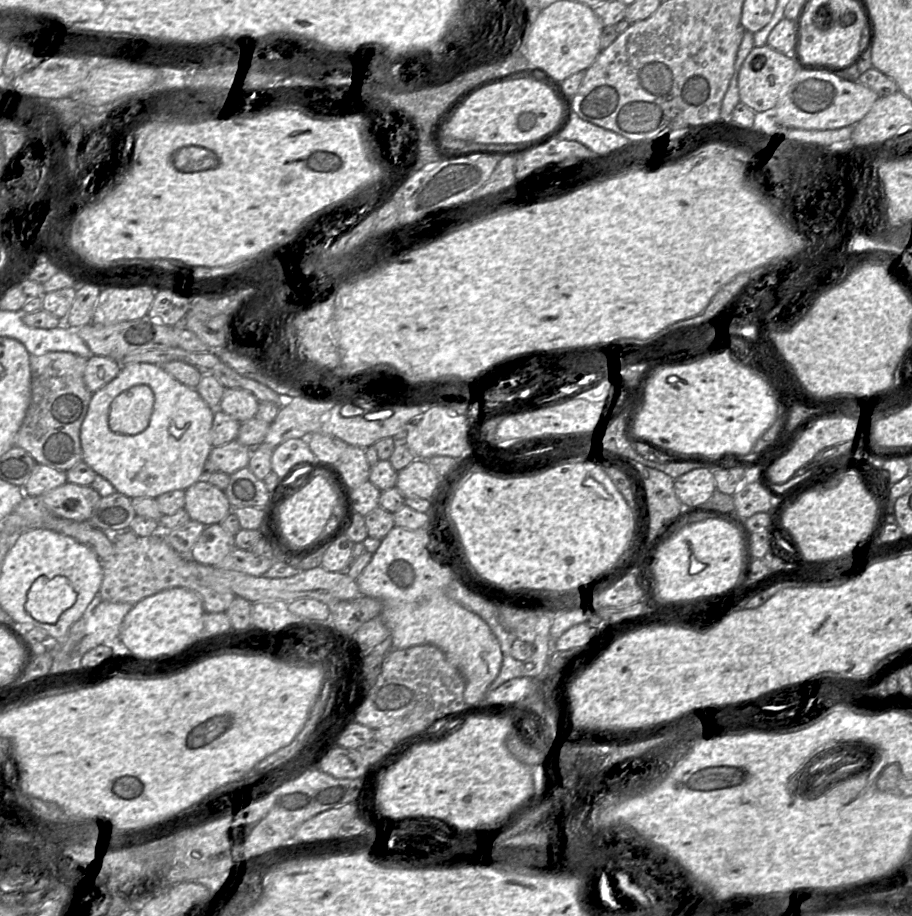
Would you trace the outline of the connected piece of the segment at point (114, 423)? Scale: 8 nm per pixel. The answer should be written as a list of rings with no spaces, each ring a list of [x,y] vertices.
[[[138,384],[123,391],[110,404],[108,425],[118,434],[136,435],[149,425],[154,393],[148,385]]]

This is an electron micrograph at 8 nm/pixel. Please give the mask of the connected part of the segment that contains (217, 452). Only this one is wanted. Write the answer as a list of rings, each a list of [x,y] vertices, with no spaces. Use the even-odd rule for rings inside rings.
[[[232,440],[222,446],[213,447],[208,459],[217,467],[217,472],[224,472],[228,475],[247,467],[251,450],[237,440]]]

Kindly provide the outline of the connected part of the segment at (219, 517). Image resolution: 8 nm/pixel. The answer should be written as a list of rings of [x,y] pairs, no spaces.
[[[199,479],[185,490],[184,509],[191,520],[206,526],[220,524],[231,512],[232,507],[225,491]]]

